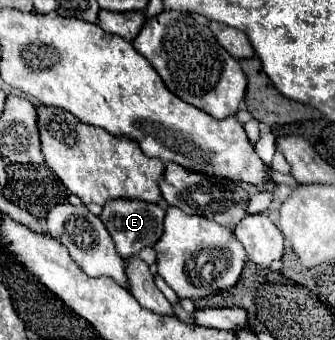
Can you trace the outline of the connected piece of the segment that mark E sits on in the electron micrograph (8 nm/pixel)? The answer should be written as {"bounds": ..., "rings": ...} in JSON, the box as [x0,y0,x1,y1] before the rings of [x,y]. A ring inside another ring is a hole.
{"bounds":[100,199,166,257],"rings":[[[112,199],[102,207],[100,219],[106,225],[108,233],[112,235],[116,243],[116,251],[122,257],[132,257],[132,255],[138,255],[142,247],[152,247],[160,239],[164,213],[166,211],[160,203],[146,203],[138,199]]]}

